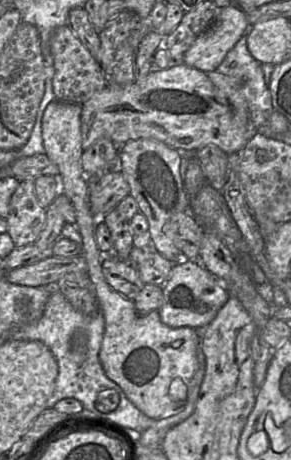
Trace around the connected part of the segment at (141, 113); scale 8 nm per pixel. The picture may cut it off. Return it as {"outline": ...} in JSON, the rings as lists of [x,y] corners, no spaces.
{"outline":[[[177,63],[172,65],[170,68],[165,70],[153,69],[148,74],[146,80],[141,84],[133,83],[127,86],[114,86],[107,84],[104,89],[95,93],[91,98],[85,101],[81,105],[82,113],[81,113],[81,132],[82,132],[82,149],[89,149],[94,142],[96,142],[100,138],[110,139],[112,142],[118,145],[119,150],[124,144],[131,140],[150,138],[161,141],[166,145],[174,148],[176,150],[180,150],[181,152],[195,152],[198,149],[208,146],[208,145],[216,145],[222,151],[226,153],[234,153],[241,151],[245,145],[249,142],[252,136],[256,133],[257,130],[253,130],[249,127],[249,122],[246,126],[237,126],[234,122],[233,111],[228,103],[228,101],[218,92],[216,87],[210,81],[207,73],[202,72],[200,70],[191,68],[182,63]]]}

